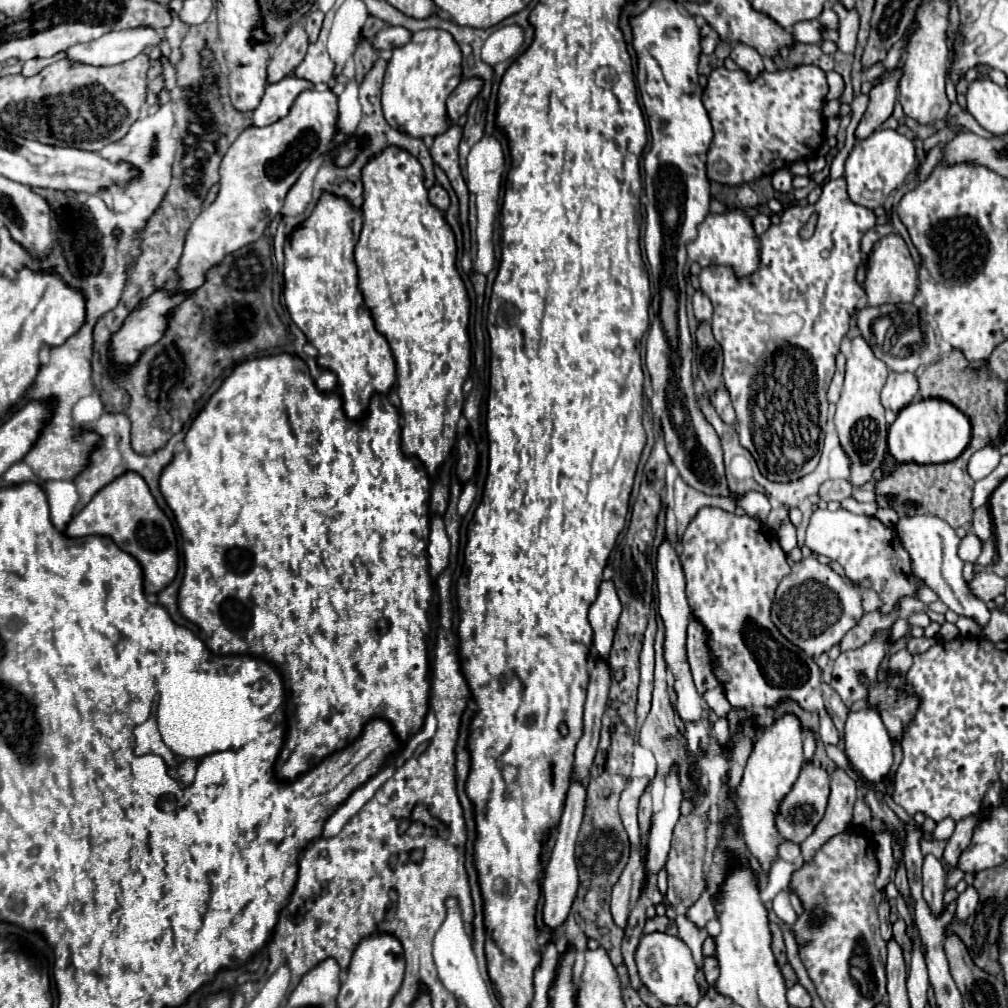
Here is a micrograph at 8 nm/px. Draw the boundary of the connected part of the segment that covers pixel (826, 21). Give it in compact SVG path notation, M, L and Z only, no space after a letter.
M830 6L824 8L824 12L820 14L818 22L820 22L824 28L828 28L828 30L838 30L838 14L836 14Z

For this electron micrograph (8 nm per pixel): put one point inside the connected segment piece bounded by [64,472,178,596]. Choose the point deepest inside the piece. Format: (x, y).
(124, 511)

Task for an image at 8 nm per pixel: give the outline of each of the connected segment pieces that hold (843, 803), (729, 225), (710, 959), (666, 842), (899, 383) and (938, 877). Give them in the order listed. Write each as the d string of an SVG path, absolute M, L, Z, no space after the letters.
M834 768L834 772L830 776L832 776L832 792L828 798L826 814L818 822L814 832L800 846L804 860L810 860L812 854L826 840L844 832L852 824L852 806L858 798L858 786L842 768Z
M730 210L726 214L708 214L698 226L698 236L688 244L688 258L700 266L728 264L738 276L748 276L758 268L758 238L750 224L750 218L742 210Z
M706 956L704 958L704 966L702 966L702 972L708 980L708 984L712 986L716 980L718 980L718 960L714 956Z
M672 770L668 780L666 780L664 808L658 814L654 814L652 828L648 834L648 852L646 852L646 862L644 862L644 876L658 874L658 870L662 870L666 864L666 858L670 852L672 828L680 818L680 802L682 802L682 792L680 792L676 770Z
M890 372L882 388L882 406L900 412L914 400L918 400L918 378L912 372Z
M932 854L924 856L924 868L922 868L922 878L924 878L924 900L932 908L936 916L940 916L942 910L942 898L946 890L946 872L942 868L942 862L934 858Z

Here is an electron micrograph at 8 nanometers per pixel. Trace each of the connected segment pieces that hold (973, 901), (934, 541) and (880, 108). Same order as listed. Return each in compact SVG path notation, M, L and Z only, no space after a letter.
M968 886L960 896L958 896L958 900L956 900L956 904L958 904L958 908L956 908L956 918L960 918L960 920L966 920L974 910L976 910L976 904L978 904L978 892L976 892L976 888L974 886Z
M902 516L896 524L896 532L898 532L904 548L910 552L912 568L914 568L916 576L922 578L926 582L926 586L932 588L940 596L940 600L950 610L954 610L958 616L974 618L978 624L986 626L990 620L990 610L986 608L986 604L982 600L978 600L970 592L966 580L962 578L964 562L958 556L960 538L958 538L956 530L938 516Z
M900 70L894 72L884 72L878 78L878 84L870 90L870 104L854 132L856 140L868 138L876 128L882 126L882 122L892 114L894 110L894 100L898 96L898 80L900 80Z

